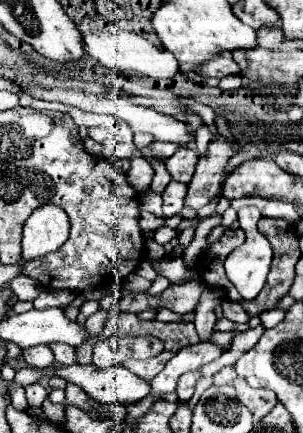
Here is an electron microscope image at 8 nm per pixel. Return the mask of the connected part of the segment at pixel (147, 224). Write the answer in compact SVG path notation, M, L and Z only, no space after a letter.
M145 212L145 214L141 214L141 230L143 232L149 232L149 230L157 230L159 226L163 226L163 220L157 220L153 214L149 214L149 212Z

